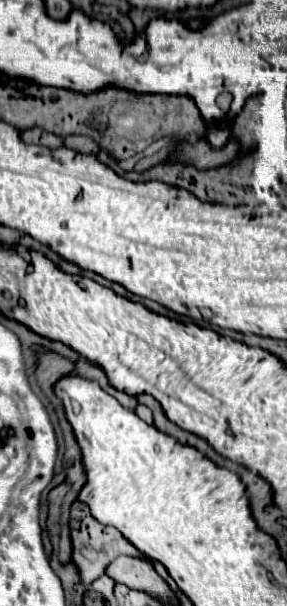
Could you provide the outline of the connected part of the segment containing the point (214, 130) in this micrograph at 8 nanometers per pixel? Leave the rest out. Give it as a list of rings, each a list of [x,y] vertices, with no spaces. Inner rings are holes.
[[[209,123],[207,125],[207,141],[213,147],[223,147],[231,137],[231,127],[229,125],[217,125],[217,123]]]

